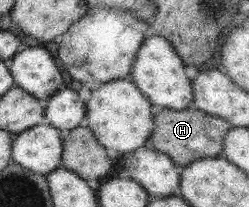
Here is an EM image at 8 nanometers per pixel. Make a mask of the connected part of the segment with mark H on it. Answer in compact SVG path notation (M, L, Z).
M197 108L181 110L161 110L153 116L153 132L149 142L161 154L167 154L177 166L187 166L190 162L200 158L219 157L223 148L224 134L231 128L222 118L205 114Z

